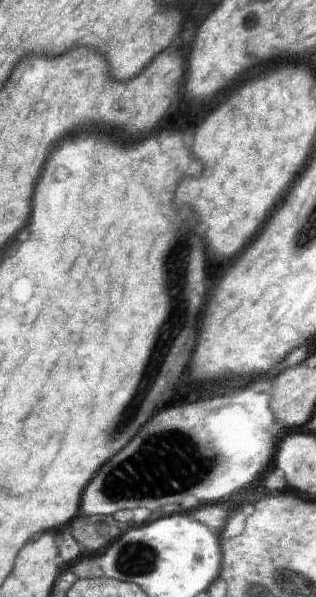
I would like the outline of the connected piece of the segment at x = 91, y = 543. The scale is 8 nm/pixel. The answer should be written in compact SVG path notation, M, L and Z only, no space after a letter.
M79 515L71 521L68 531L83 547L83 552L89 553L108 547L109 543L119 537L119 525L113 516Z

